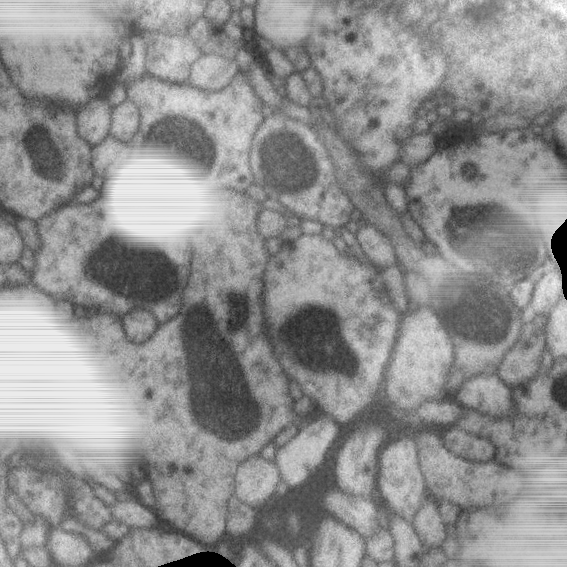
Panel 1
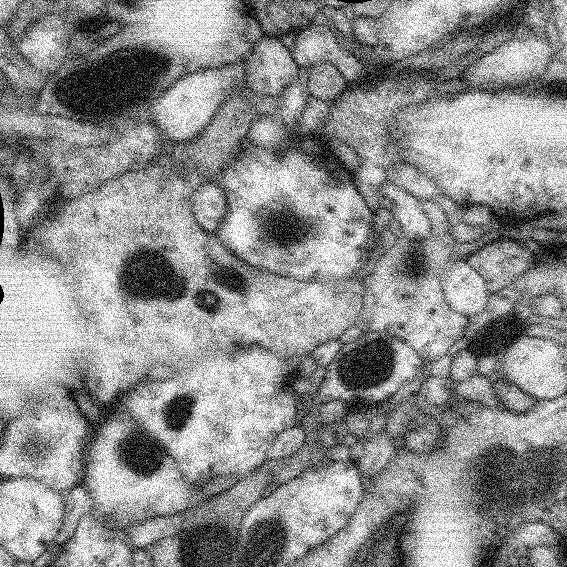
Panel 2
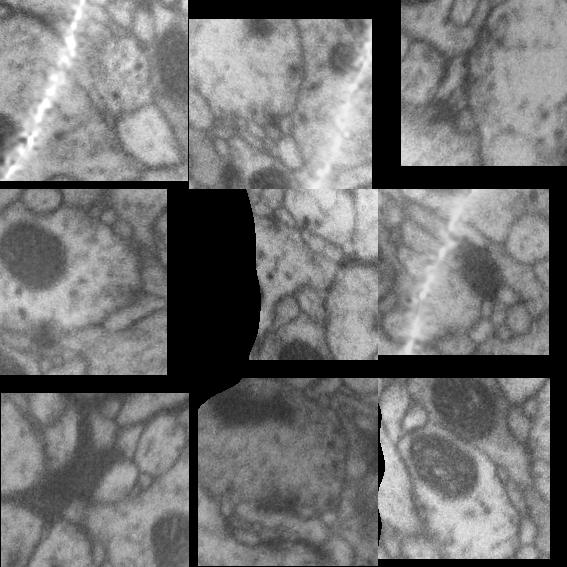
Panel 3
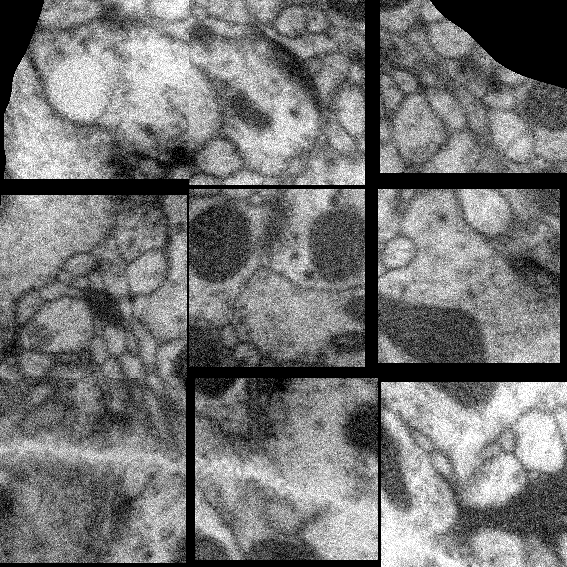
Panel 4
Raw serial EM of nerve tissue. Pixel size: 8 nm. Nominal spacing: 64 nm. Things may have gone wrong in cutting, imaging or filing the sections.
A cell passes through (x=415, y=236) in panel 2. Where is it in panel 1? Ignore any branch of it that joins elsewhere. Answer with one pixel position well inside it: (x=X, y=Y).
(x=107, y=157)

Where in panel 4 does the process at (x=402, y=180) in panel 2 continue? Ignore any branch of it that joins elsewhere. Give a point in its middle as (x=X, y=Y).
(x=221, y=156)

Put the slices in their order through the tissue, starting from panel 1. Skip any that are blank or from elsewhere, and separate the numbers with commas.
1, 4, 3, 2

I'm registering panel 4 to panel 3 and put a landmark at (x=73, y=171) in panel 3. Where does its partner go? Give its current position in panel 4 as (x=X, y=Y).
(x=423, y=251)

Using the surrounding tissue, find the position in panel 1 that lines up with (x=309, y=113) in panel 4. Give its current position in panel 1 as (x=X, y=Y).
(x=24, y=206)

